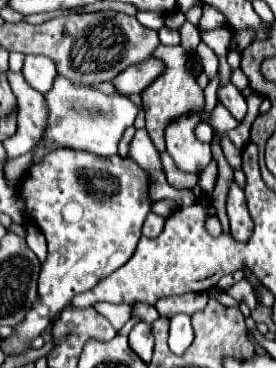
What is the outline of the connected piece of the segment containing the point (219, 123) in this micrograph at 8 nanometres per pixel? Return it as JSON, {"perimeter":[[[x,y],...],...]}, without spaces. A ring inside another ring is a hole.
{"perimeter":[[[216,106],[216,108],[214,108],[214,112],[212,112],[212,126],[214,126],[220,134],[226,134],[228,130],[236,128],[238,124],[240,124],[240,122],[236,122],[226,108],[222,108],[222,106]]]}

